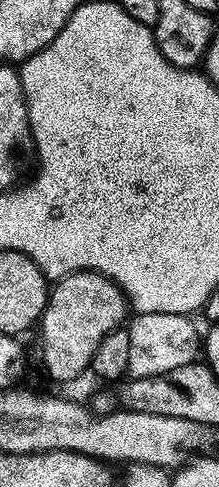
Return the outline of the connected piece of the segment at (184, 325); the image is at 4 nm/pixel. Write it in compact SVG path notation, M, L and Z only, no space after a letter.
M176 311L136 314L127 325L130 335L130 374L134 377L161 377L179 367L194 364L201 353L201 335L186 314Z

